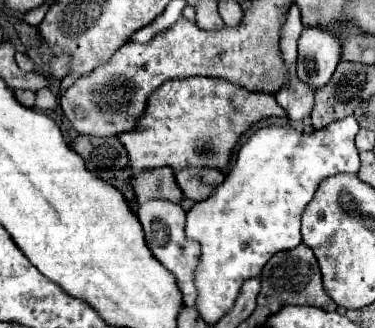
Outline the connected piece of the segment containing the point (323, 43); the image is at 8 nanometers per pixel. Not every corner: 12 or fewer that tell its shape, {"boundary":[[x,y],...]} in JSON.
{"boundary":[[304,27],[298,39],[298,79],[330,81],[342,57],[336,31]]}

